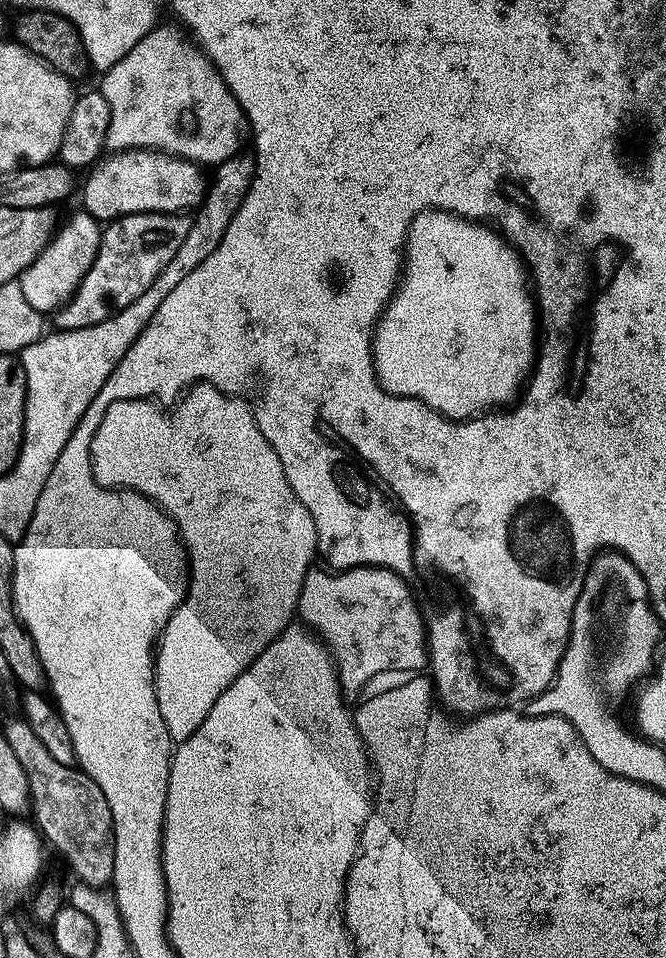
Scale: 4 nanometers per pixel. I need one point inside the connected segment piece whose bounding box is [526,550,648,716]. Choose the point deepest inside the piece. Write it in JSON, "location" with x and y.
{"location":[609,565]}

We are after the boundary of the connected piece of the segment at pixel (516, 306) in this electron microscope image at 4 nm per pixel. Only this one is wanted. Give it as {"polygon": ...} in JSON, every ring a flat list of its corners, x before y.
{"polygon":[[429,210,420,212,412,220,408,231,408,241,404,244,402,275,396,293,384,307,383,314,376,321,372,334,372,365,376,367,376,378,390,394,405,396,411,400,421,400,427,408,432,408,449,420,470,420,489,410,508,406,521,395,526,381,532,375,538,355,538,305,530,287,530,276,517,249,495,227,484,222,463,220,452,212]]}

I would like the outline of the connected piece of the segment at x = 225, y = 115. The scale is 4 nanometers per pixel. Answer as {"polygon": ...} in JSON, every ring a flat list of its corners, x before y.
{"polygon":[[179,27,176,28,153,28,130,54,126,54,126,58,103,73,101,80,104,81,98,84,98,91,110,106,107,147,112,150,150,148,153,152,169,152,171,156,180,156,201,166,215,166,241,151,240,139,246,133,246,117,208,54,194,46]]}

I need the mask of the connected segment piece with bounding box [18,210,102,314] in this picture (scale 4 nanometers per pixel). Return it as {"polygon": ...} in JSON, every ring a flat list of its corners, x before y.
{"polygon":[[77,210,68,221,57,227,53,237,42,251,30,262,30,266,18,278,26,299,34,310,52,314,64,307,78,286,86,278,86,270,94,262,100,245,101,221,95,220,89,212]]}

